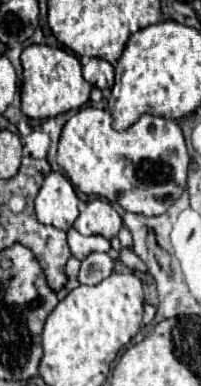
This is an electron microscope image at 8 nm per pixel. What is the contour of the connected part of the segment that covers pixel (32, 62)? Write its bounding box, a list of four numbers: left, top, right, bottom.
[21,45,91,119]

